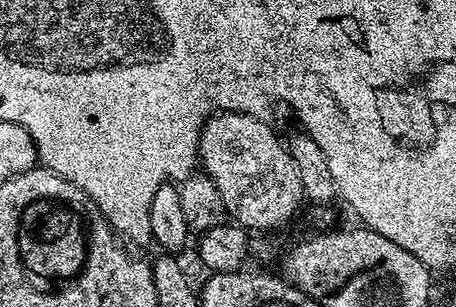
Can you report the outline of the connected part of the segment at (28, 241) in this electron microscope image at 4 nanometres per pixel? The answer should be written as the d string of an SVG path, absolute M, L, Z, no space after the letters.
M39 198L37 202L24 207L20 227L16 229L16 243L29 275L37 279L71 280L83 270L84 258L88 255L86 226L81 215L79 218L76 214L79 213L73 207L51 198Z

